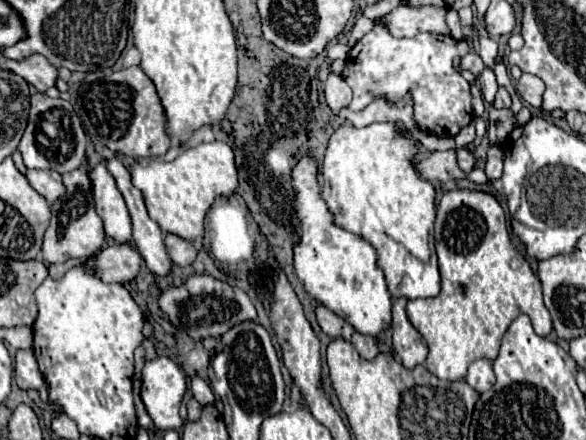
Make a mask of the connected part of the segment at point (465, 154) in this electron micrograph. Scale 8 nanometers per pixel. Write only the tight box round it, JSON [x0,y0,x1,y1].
[456,147,476,173]

